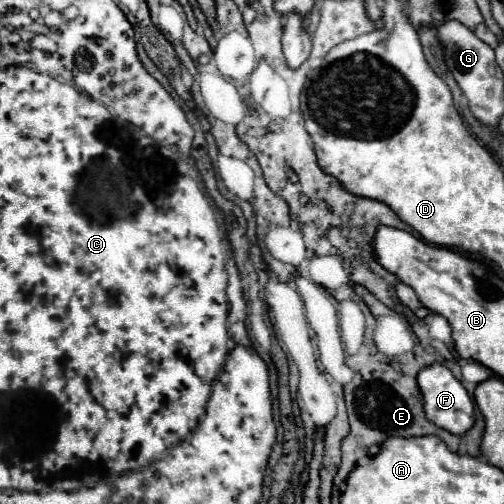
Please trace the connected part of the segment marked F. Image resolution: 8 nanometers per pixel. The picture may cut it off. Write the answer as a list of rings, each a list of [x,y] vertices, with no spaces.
[[[433,363],[431,367],[425,367],[419,375],[419,389],[423,391],[423,399],[425,399],[425,415],[427,419],[431,419],[431,423],[455,433],[455,435],[463,435],[465,431],[469,431],[473,427],[473,411],[475,405],[467,393],[467,389],[459,383],[459,379],[453,377],[453,373],[441,365],[441,363]]]

